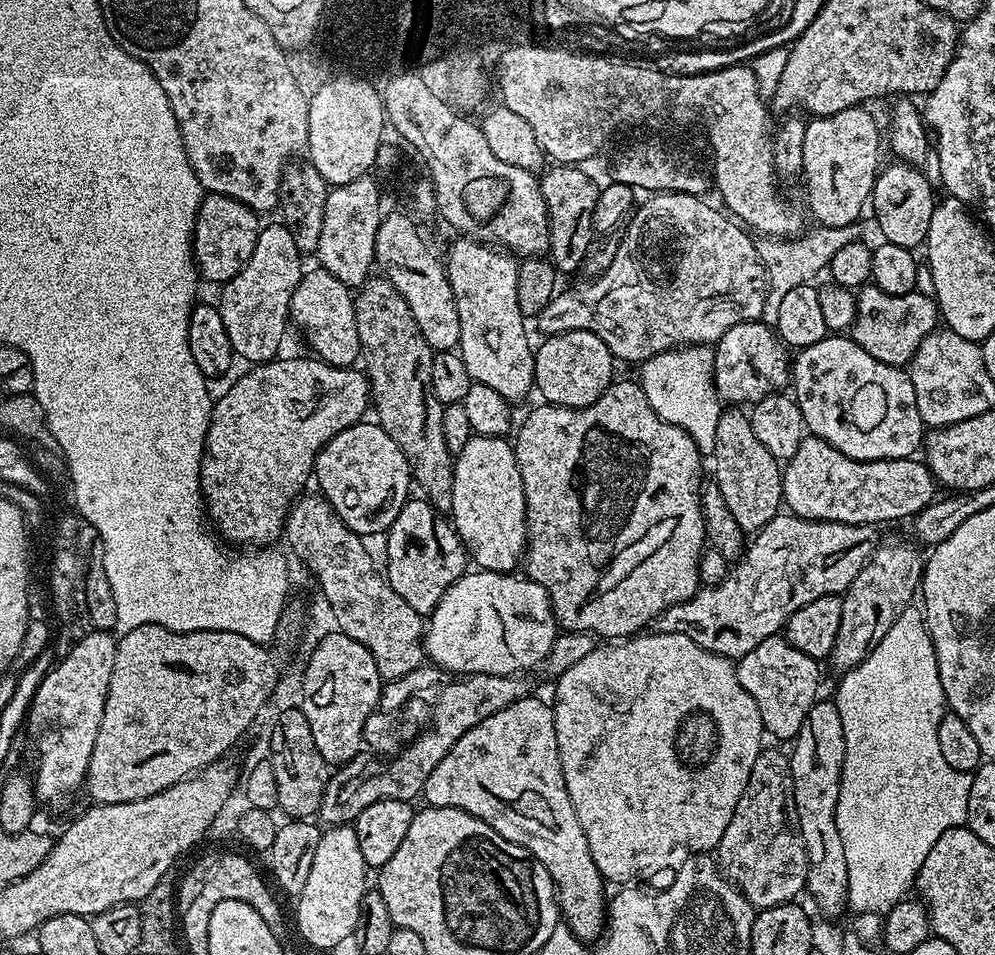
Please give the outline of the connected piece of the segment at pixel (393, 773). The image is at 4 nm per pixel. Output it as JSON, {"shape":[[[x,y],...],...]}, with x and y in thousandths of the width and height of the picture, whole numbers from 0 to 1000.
{"shape":[[[423,697],[418,699],[412,706],[408,706],[399,712],[391,712],[385,717],[382,727],[382,736],[380,743],[372,748],[372,752],[368,752],[368,760],[366,761],[366,774],[368,776],[368,785],[363,786],[361,792],[357,792],[351,800],[339,803],[337,807],[331,812],[330,822],[324,831],[324,840],[322,841],[321,858],[327,864],[337,865],[339,863],[354,863],[360,857],[360,852],[364,852],[364,848],[368,848],[368,844],[376,844],[376,840],[381,838],[408,838],[417,839],[417,834],[421,835],[426,827],[428,815],[432,815],[432,810],[436,806],[436,802],[440,802],[440,798],[444,798],[444,794],[448,794],[448,790],[456,781],[456,777],[460,777],[460,773],[464,773],[464,769],[468,769],[476,760],[480,760],[480,756],[484,756],[488,752],[492,752],[492,748],[501,748],[501,743],[505,743],[509,739],[513,739],[518,733],[528,732],[532,728],[531,716],[527,713],[526,707],[517,708],[497,708],[496,706],[476,706],[475,708],[458,707],[448,704],[444,699],[437,697]]]}

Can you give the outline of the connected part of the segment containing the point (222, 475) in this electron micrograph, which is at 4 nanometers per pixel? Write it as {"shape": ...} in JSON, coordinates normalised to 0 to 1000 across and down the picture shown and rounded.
{"shape":[[[278,375],[269,377],[265,381],[250,384],[246,394],[241,394],[222,415],[216,416],[213,424],[213,437],[209,443],[209,453],[205,464],[205,479],[201,485],[201,516],[205,518],[205,531],[207,540],[215,550],[216,556],[226,566],[234,565],[237,572],[269,572],[272,565],[282,564],[289,535],[297,527],[299,520],[307,514],[306,506],[312,503],[318,488],[318,476],[344,450],[348,450],[353,444],[363,443],[367,439],[366,430],[372,427],[372,403],[369,393],[365,388],[358,390],[357,384],[341,385],[332,383],[327,377],[313,375],[314,377],[285,377]]]}

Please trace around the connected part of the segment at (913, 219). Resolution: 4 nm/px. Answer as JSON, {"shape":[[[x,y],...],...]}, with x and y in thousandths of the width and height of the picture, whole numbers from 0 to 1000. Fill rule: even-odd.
{"shape":[[[896,170],[896,173],[891,176],[892,173],[881,183],[880,193],[876,196],[874,222],[880,225],[880,235],[884,238],[885,245],[888,246],[885,248],[891,254],[918,262],[924,261],[924,255],[926,259],[932,252],[937,221],[940,220],[943,213],[942,206],[937,206],[937,193],[928,184],[927,181],[929,180],[924,175],[917,175],[906,170]]]}

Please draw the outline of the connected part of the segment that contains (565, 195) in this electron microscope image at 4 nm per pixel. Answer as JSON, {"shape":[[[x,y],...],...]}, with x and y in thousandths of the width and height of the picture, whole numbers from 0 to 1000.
{"shape":[[[558,173],[542,187],[546,210],[550,216],[552,269],[564,287],[575,286],[587,270],[583,262],[597,247],[595,226],[602,205],[602,194],[581,174]]]}

